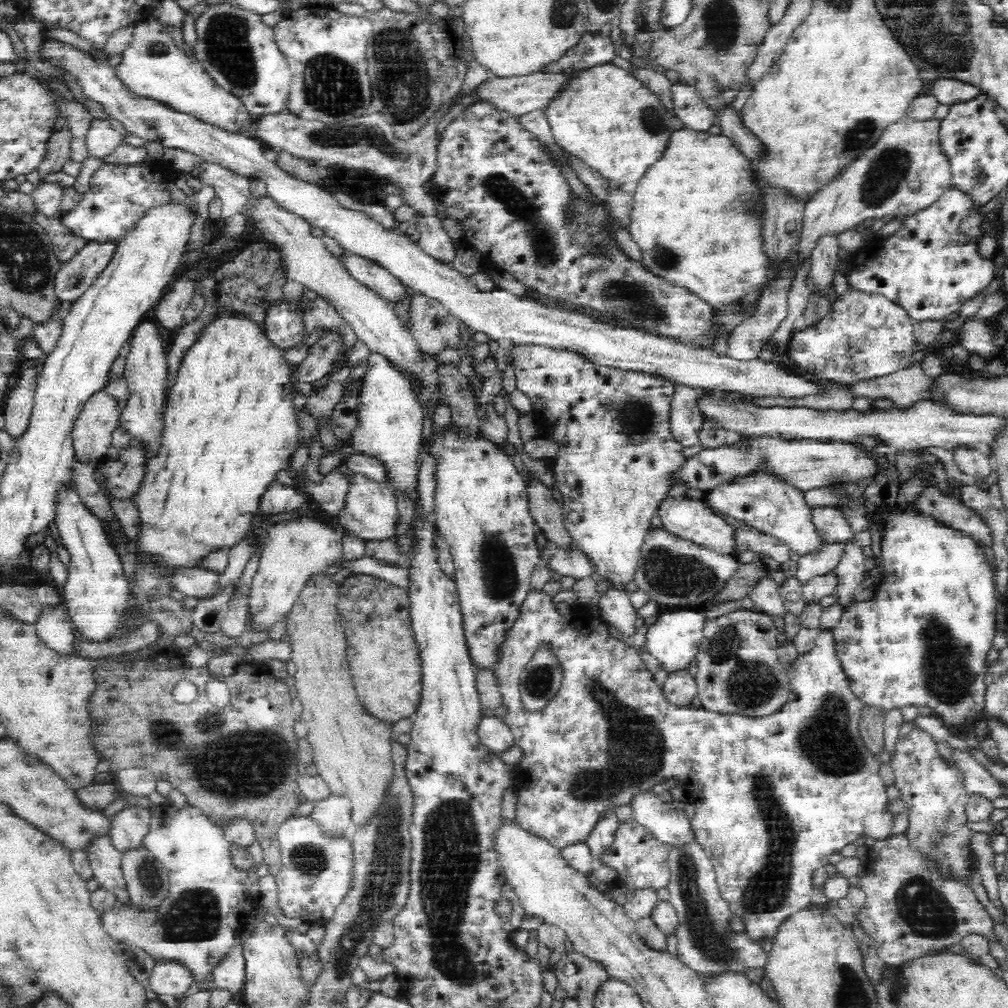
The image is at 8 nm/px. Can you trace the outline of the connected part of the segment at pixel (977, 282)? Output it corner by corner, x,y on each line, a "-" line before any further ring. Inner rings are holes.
951,187
940,194
940,198
920,208
912,214
900,214
894,217
900,221
898,230
892,236
878,239
852,255
848,270
847,284
850,288
862,292
877,292
888,297
888,300
899,304
912,321
943,320
948,314
956,312
964,302
982,292
990,290
991,282
996,279
996,265
992,258
982,258
978,253
978,242
986,236
982,230
982,220
994,226
1000,225
998,209
990,212
979,212
971,196

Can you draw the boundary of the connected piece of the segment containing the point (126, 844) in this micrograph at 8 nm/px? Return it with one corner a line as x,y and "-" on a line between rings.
129,806
120,810
110,818
110,832
112,844
122,853
130,848
142,846
142,838
148,834
150,828
151,811
142,806

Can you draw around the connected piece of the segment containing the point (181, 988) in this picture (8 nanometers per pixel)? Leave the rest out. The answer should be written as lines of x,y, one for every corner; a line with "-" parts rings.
156,962
147,982
157,995
184,994
190,985
195,984
191,970
181,962

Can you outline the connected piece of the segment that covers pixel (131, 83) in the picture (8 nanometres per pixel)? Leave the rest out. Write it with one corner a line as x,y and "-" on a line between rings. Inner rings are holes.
153,16
137,23
132,28
132,42
122,54
122,62
113,72
127,89
136,97
156,100
176,112
192,116
204,123
216,125
228,132
240,133
246,125
256,119
243,109
237,96
218,87
208,72
184,49
176,46
166,27

